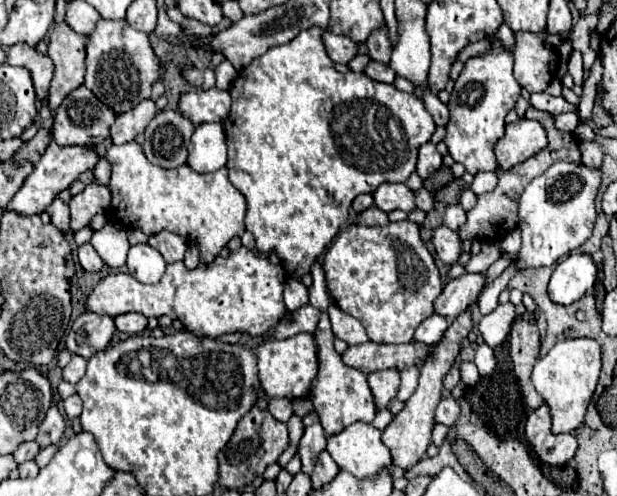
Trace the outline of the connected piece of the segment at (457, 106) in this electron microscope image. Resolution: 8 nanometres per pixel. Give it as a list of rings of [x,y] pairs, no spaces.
[[[497,43],[485,57],[473,57],[465,63],[463,73],[455,81],[449,99],[451,119],[447,125],[445,145],[457,163],[463,163],[471,175],[479,171],[497,171],[497,159],[493,153],[495,143],[505,135],[505,115],[515,107],[521,95],[521,87],[513,77],[513,55],[501,49]]]

